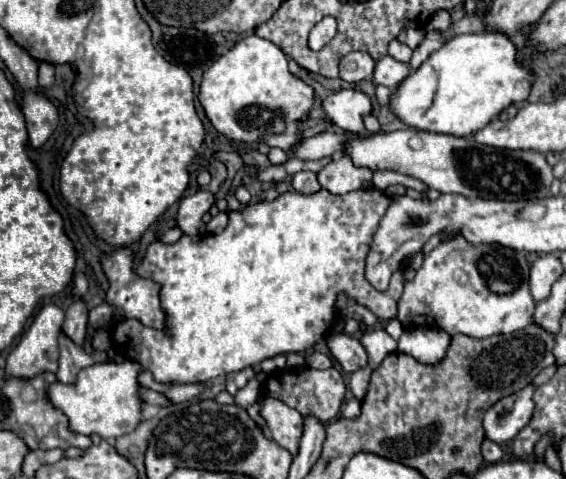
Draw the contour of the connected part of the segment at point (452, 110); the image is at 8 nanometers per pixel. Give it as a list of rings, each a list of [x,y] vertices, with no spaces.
[[[500,31],[468,33],[446,41],[420,69],[410,73],[392,95],[392,111],[408,125],[430,131],[468,137],[484,129],[508,105],[522,103],[530,95],[532,73],[516,61],[516,45]]]

